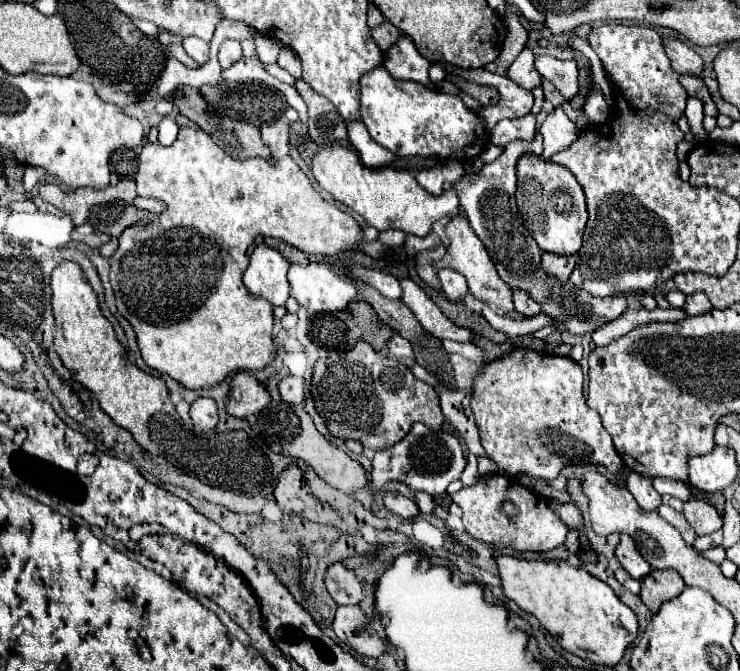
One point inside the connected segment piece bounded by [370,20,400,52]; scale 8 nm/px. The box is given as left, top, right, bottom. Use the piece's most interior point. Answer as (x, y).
(385, 35)

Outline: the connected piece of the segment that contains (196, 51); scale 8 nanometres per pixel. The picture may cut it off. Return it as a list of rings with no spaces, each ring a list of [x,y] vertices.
[[[184,38],[184,50],[190,58],[194,58],[200,66],[208,60],[208,44],[200,42],[200,38]]]

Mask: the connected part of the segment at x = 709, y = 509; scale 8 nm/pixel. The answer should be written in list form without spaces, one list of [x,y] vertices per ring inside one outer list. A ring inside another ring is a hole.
[[[690,500],[684,502],[682,514],[686,516],[688,524],[696,530],[696,534],[712,534],[722,528],[722,518],[716,512],[714,506],[702,502],[702,500]]]

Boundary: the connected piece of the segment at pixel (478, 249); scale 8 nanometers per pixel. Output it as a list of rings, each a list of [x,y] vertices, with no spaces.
[[[454,216],[454,218],[446,224],[446,236],[448,236],[448,240],[450,240],[450,246],[448,246],[448,252],[446,252],[448,258],[450,258],[450,260],[448,260],[448,268],[452,268],[452,270],[456,270],[456,272],[460,272],[460,274],[466,276],[470,292],[472,292],[476,298],[480,298],[480,300],[484,300],[484,302],[488,302],[488,304],[500,308],[502,312],[514,310],[514,306],[512,306],[512,288],[496,274],[494,262],[490,260],[490,256],[488,256],[484,244],[476,238],[474,230],[468,226],[468,220],[462,218],[462,216]]]

